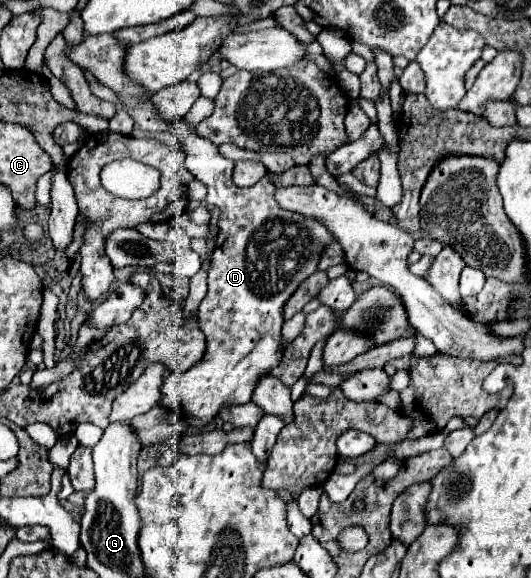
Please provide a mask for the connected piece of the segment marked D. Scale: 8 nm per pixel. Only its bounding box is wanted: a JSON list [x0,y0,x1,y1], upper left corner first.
[68,33,336,427]

